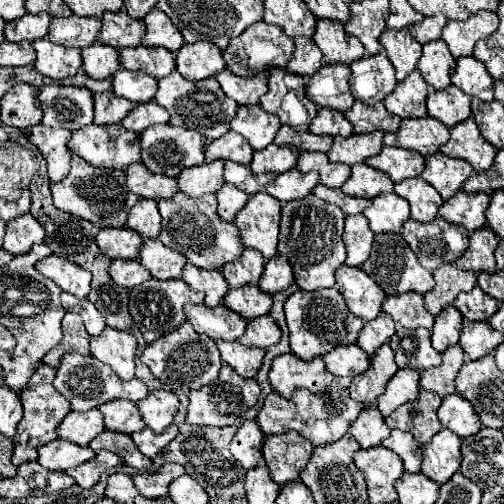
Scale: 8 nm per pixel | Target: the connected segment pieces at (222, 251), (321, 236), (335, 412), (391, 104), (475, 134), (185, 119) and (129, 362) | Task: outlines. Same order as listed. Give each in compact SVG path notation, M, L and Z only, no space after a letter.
M178 192L168 200L158 200L158 212L162 216L162 232L158 238L172 250L184 254L190 264L204 270L220 270L226 262L236 262L242 256L244 244L240 242L240 230L234 222L220 220L214 194L190 198Z
M312 194L302 200L286 202L282 206L278 254L282 254L290 262L294 270L294 280L302 290L312 292L318 288L334 286L334 272L346 260L342 232L344 232L344 214L338 210L338 206L328 204Z
M334 380L326 388L326 392L320 392L320 394L310 392L306 388L304 390L298 388L292 394L292 398L284 398L278 392L270 392L256 420L264 434L282 434L288 430L296 430L300 432L300 436L314 442L314 446L322 446L322 444L332 444L338 438L342 438L348 432L350 424L356 420L356 416L362 412L362 408L364 404L352 400L348 388L342 386L338 380Z
M414 70L402 82L396 84L394 92L390 92L384 98L384 106L388 112L400 118L422 118L428 114L426 96L428 96L428 84L420 76L420 72Z
M468 118L466 122L460 122L450 130L450 140L446 142L446 146L442 146L442 152L452 158L468 160L474 172L480 172L492 166L498 150L482 138L476 122Z
M174 70L166 78L158 80L158 92L156 92L154 100L170 112L172 126L196 130L196 132L204 134L208 140L216 140L216 138L224 136L230 130L230 120L236 116L236 110L238 110L238 104L232 102L222 92L222 88L214 76L200 80L200 82L192 82L192 80L186 80L178 70Z
M106 326L100 336L90 338L90 354L100 362L112 366L112 370L122 380L134 378L136 338L130 332Z

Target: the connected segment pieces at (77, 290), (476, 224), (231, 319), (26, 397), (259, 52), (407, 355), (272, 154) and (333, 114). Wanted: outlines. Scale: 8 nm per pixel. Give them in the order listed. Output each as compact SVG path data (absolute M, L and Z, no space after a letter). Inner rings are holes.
M56 254L46 256L44 260L36 262L36 270L54 280L64 292L70 292L76 298L86 298L90 292L92 274L76 266L74 262L68 262L66 258L60 258Z
M458 190L452 198L448 198L440 206L440 216L446 222L454 222L464 226L466 230L474 232L478 228L486 226L486 208L490 206L490 196L484 192L468 194L464 190Z
M188 304L184 308L184 314L198 334L206 334L214 340L224 338L232 342L238 340L246 330L246 320L236 316L236 312L228 310L224 304L216 308L208 308L204 304Z
M42 364L40 368L36 368L32 378L24 386L24 390L20 392L20 400L22 400L22 406L24 406L24 418L20 420L18 430L14 434L14 456L12 456L12 464L14 466L20 466L20 464L30 462L30 460L36 460L38 458L36 448L58 438L56 428L64 420L64 416L70 412L70 402L52 384L54 372L56 372L54 368Z
M256 22L248 30L244 30L240 36L232 38L228 48L222 52L226 60L226 68L238 76L252 76L258 72L266 72L268 66L280 66L284 68L288 64L288 58L292 54L294 42L288 38L284 32L278 30L278 26L266 24L266 22Z
M398 328L390 338L390 348L396 354L398 368L434 368L440 366L442 358L430 346L430 330L426 328Z
M272 142L264 150L254 152L250 168L254 174L264 174L264 172L282 174L296 166L298 156L300 156L300 150L296 146L278 146Z
M320 108L318 116L314 118L310 126L312 134L324 134L324 136L352 136L354 128L346 120L346 116L332 108Z

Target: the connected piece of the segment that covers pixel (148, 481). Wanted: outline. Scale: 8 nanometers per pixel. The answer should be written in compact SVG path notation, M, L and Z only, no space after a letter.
M164 464L154 474L136 474L134 484L140 490L140 494L144 494L148 498L160 498L160 496L168 496L170 482L182 474L184 474L184 466Z

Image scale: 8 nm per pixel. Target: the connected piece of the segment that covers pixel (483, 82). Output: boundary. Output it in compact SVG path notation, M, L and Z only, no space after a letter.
M474 56L456 58L452 84L458 86L468 96L474 96L480 100L494 98L494 78L488 74L486 66Z

